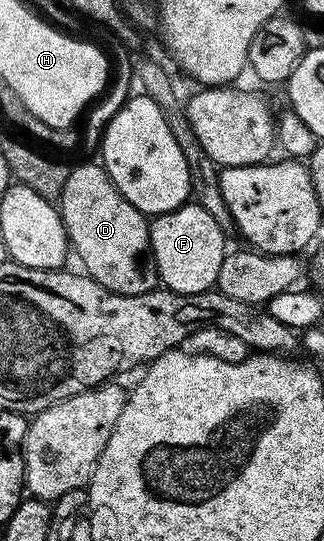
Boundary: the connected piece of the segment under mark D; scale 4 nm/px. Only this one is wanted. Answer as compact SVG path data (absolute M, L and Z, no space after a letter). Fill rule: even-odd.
M98 161L72 165L67 172L65 188L57 200L59 215L63 218L63 227L67 233L70 249L79 257L82 269L88 278L101 284L109 292L137 296L160 285L159 274L155 270L155 261L151 259L151 227L148 215L143 214L111 183L111 177Z

